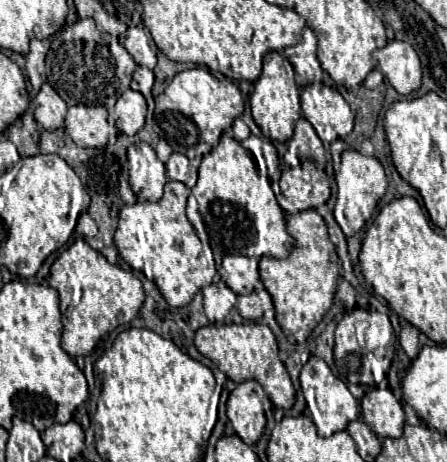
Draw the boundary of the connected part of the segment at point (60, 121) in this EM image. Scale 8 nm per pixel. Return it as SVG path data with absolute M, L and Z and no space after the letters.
M44 83L34 99L34 119L46 131L56 131L64 125L64 117L66 117L66 103L48 83Z

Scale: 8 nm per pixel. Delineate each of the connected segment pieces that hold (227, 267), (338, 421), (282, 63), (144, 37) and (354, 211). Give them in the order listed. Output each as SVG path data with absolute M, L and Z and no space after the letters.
M228 255L222 261L220 277L236 295L248 295L254 291L256 283L260 281L258 261L250 257L242 257L242 255L238 257Z
M310 357L304 363L304 367L300 371L300 386L304 397L306 397L307 410L311 418L314 419L314 423L316 423L318 435L330 437L330 435L334 435L338 431L344 431L346 425L348 425L348 421L358 419L358 415L360 415L358 401L352 397L352 393L344 385L344 381L338 379L330 371L330 367L326 365L324 359Z
M268 51L264 55L264 69L254 85L254 93L250 97L252 117L264 137L272 141L288 141L294 133L294 123L300 119L300 93L294 83L294 73L286 59L278 51Z
M141 26L129 27L123 34L123 46L134 57L134 61L142 67L156 67L156 53L150 46L150 37Z
M346 149L342 153L342 165L336 175L336 183L338 183L338 201L334 205L334 217L342 227L344 235L350 237L364 227L364 221L370 219L378 201L384 197L388 187L386 173L382 163L376 157L366 157L354 149Z

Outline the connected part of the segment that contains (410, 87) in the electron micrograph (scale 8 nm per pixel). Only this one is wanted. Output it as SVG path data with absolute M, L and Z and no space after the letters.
M394 39L382 49L376 49L374 57L378 61L378 69L398 93L408 95L420 87L422 65L412 45Z

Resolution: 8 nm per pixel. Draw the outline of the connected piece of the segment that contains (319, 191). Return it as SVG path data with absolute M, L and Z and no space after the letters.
M306 161L300 167L286 169L280 177L280 207L286 213L316 209L330 197L330 181L314 163Z

